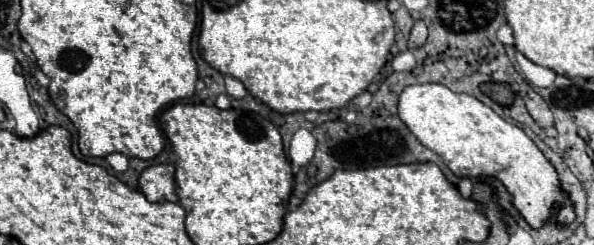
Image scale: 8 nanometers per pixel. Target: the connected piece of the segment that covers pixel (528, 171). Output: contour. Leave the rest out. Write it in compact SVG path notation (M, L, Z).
M440 83L410 85L400 95L398 115L406 123L406 127L418 137L422 145L426 145L428 149L432 149L444 159L444 163L450 167L450 171L456 177L460 179L462 177L468 177L468 179L496 177L506 187L506 191L512 195L512 205L518 209L518 213L524 217L524 221L532 229L540 229L540 225L548 221L548 213L552 213L552 205L556 205L556 201L560 201L560 221L564 221L564 225L570 225L576 219L572 201L568 201L568 197L560 193L560 177L556 177L556 169L552 169L552 163L544 157L544 153L540 153L534 141L518 125L504 121L476 97L454 93Z

